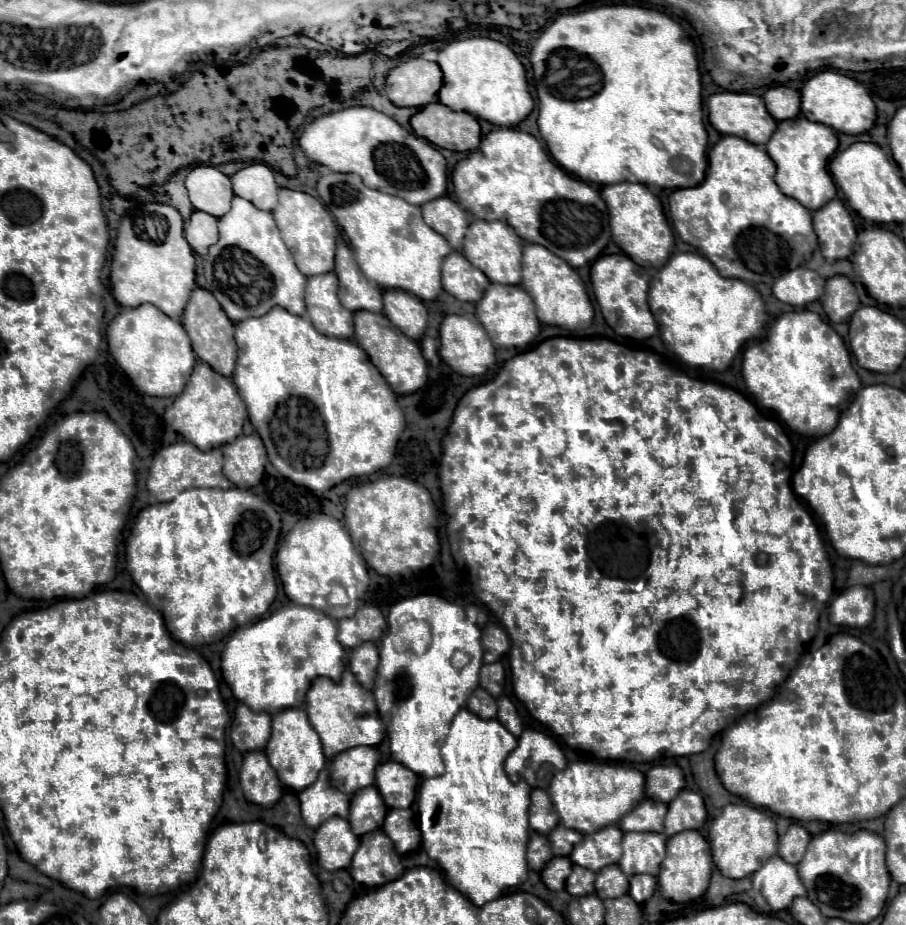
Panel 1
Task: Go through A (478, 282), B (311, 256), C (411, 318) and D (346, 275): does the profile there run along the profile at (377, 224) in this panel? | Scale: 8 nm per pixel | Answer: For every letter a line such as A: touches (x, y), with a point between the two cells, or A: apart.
A: touches (445, 256)
B: touches (326, 207)
C: touches (408, 293)
D: touches (359, 266)

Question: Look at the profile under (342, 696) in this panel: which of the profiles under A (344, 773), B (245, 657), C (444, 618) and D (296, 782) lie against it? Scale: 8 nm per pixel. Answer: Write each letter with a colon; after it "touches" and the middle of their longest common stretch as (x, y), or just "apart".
A: touches (350, 749)
B: touches (323, 676)
C: touches (378, 712)
D: touches (316, 733)

